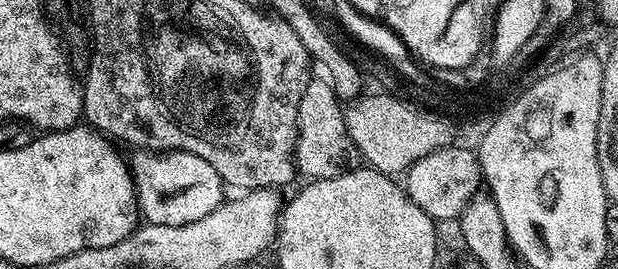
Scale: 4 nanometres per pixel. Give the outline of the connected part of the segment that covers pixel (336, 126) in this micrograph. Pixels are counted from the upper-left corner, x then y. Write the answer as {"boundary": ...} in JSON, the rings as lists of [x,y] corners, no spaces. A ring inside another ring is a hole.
{"boundary":[[[313,79],[308,82],[306,91],[302,91],[302,103],[298,103],[298,131],[296,132],[296,172],[308,181],[334,179],[338,175],[348,173],[361,164],[362,158],[350,135],[346,131],[342,102],[336,97],[335,91],[327,80]]]}

